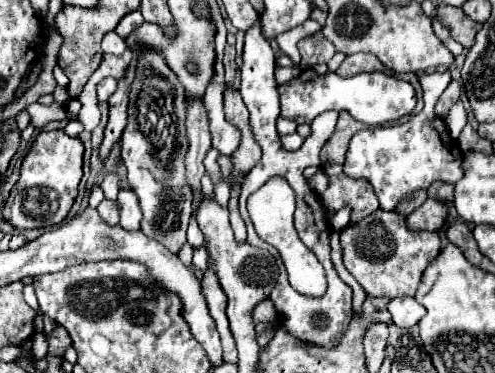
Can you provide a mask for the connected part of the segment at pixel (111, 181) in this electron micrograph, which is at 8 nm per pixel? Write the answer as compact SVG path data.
M113 172L113 174L109 174L107 178L105 178L105 182L101 184L101 188L103 188L103 192L105 192L105 198L107 200L117 200L117 192L119 192L119 186L117 186L117 174Z

